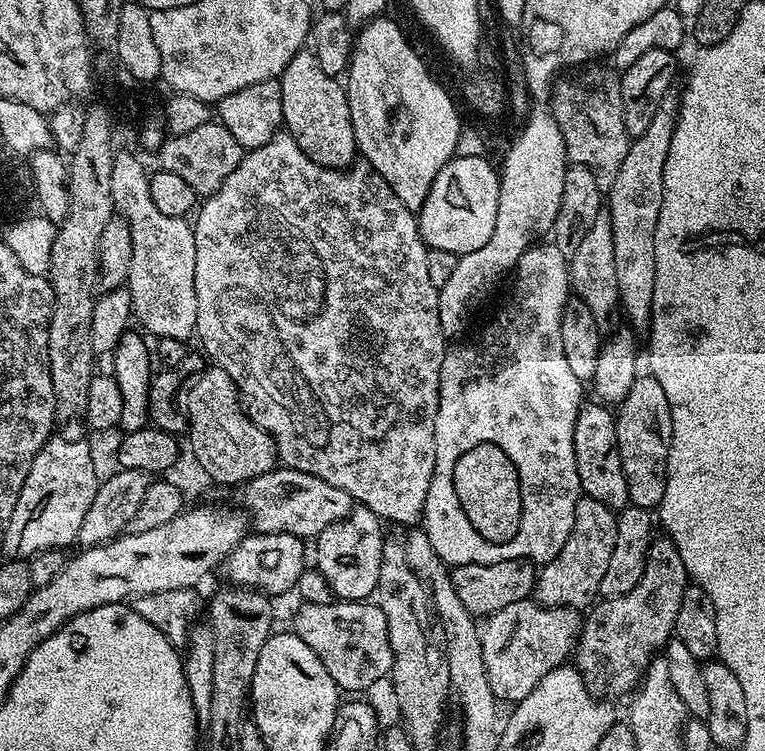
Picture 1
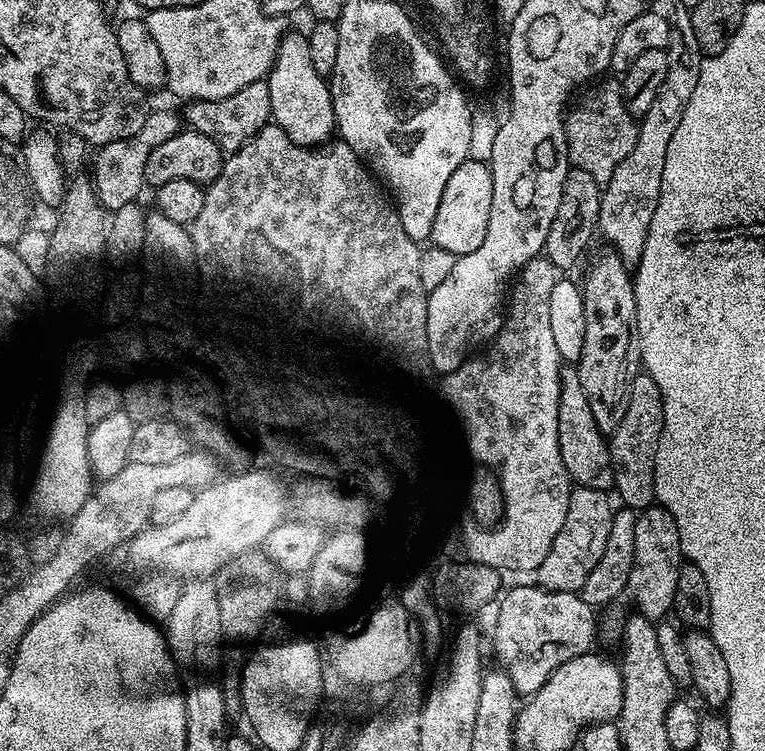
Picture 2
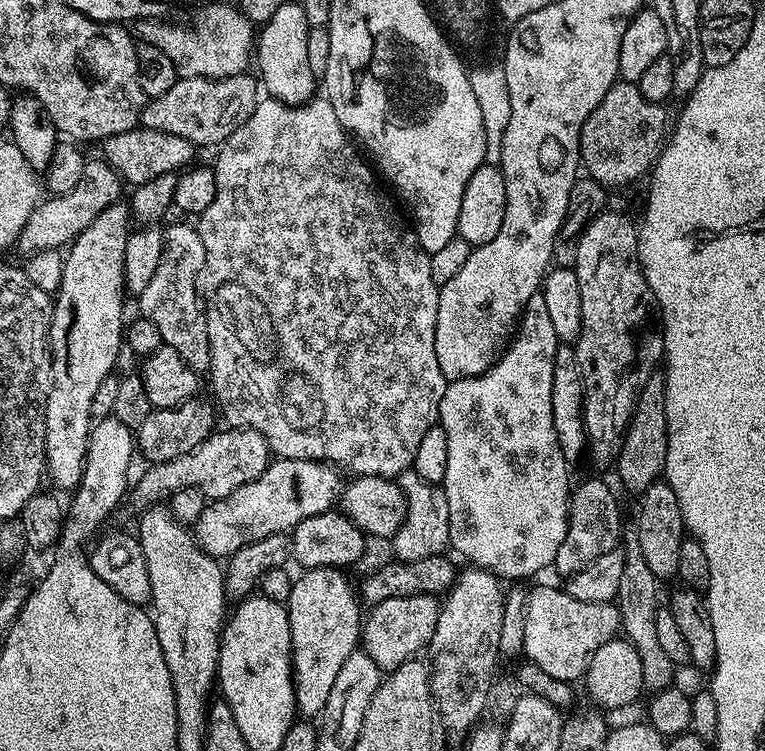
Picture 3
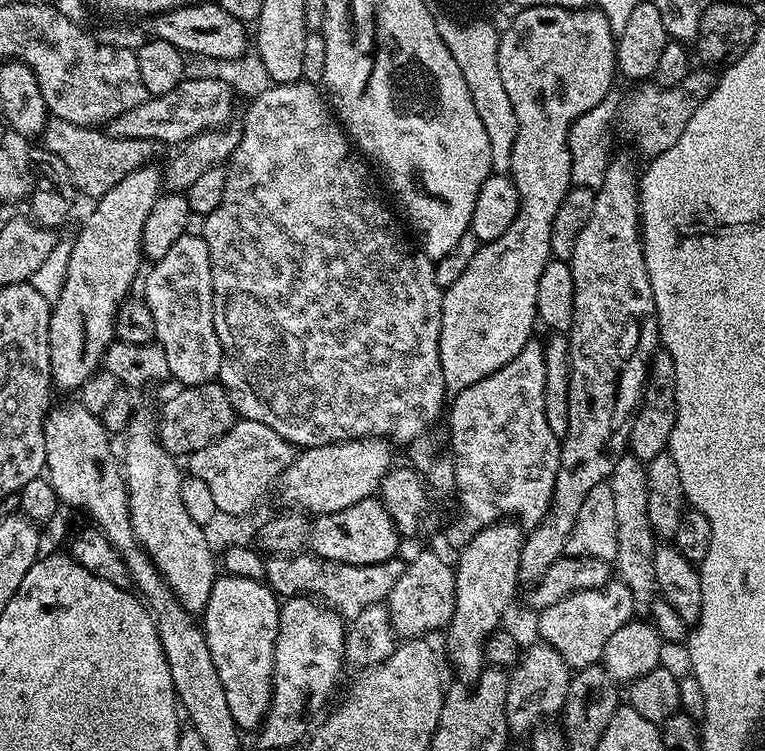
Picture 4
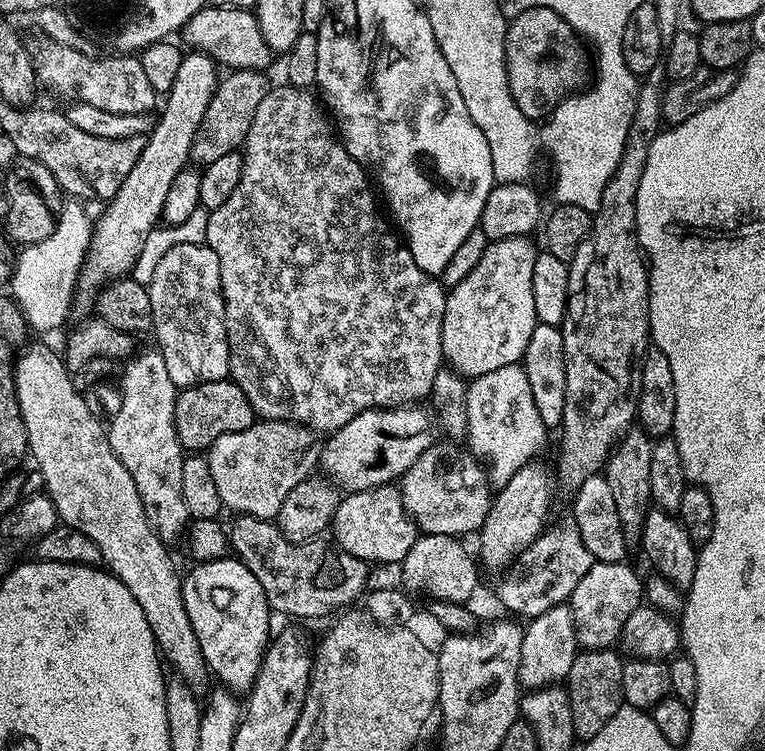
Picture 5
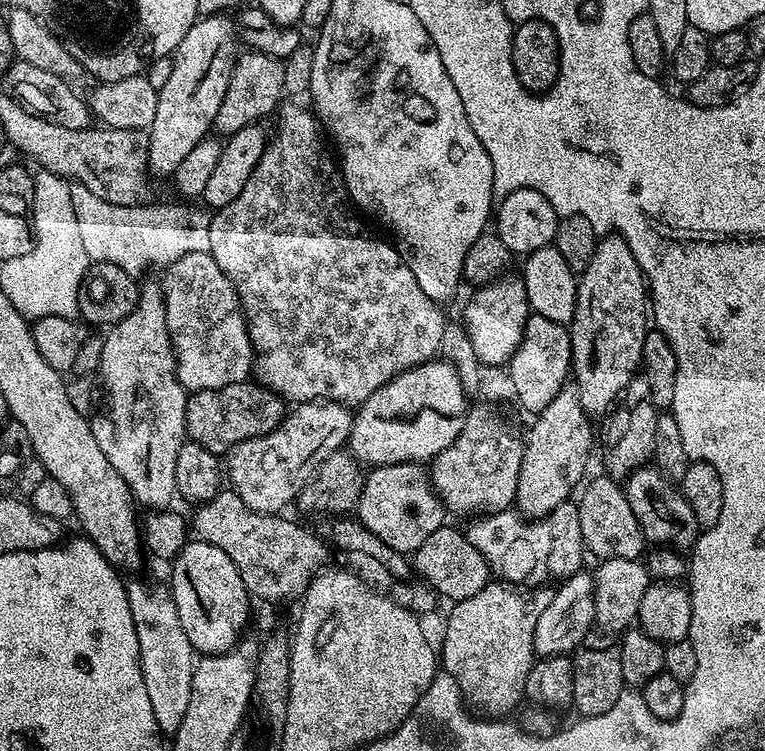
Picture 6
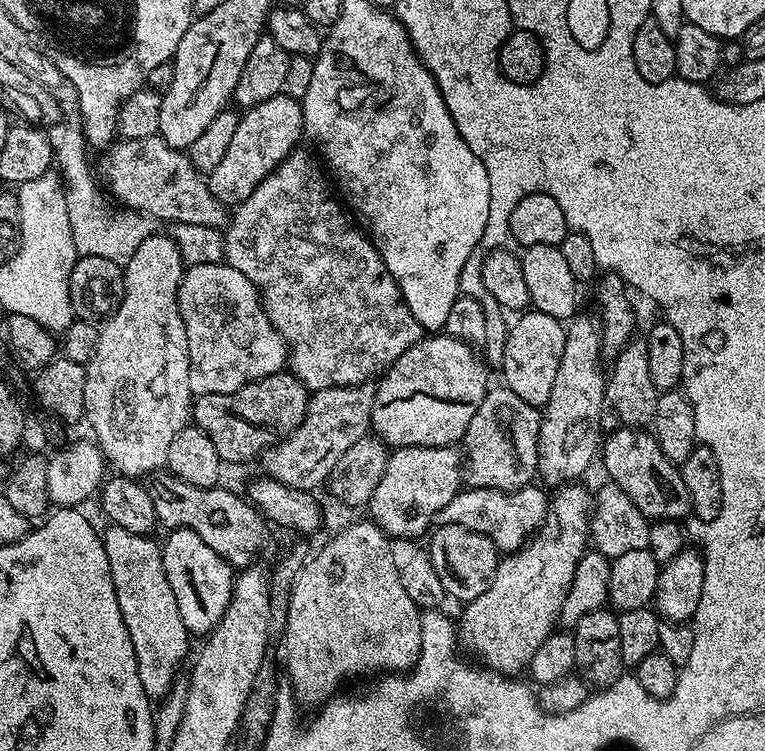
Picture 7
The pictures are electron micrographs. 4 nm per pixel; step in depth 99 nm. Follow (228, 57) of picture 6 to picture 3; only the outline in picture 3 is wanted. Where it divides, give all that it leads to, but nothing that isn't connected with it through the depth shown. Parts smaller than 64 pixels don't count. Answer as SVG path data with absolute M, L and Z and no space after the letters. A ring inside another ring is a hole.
M117 202L102 210L80 234L78 234L63 257L62 282L54 293L50 347L52 349L52 385L46 402L46 476L57 484L55 487L75 489L84 473L84 459L88 453L88 437L94 423L90 414L90 402L98 390L102 378L113 375L116 359L120 356L120 344L126 340L124 320L124 255L130 231L130 208L127 203Z

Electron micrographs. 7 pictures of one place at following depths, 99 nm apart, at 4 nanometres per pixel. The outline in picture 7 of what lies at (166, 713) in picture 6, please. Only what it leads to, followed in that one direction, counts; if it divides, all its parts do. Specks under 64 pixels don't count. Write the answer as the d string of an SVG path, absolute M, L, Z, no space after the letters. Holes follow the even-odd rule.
M115 526L103 529L104 549L110 562L110 578L114 582L114 590L118 594L118 610L122 610L122 618L126 622L126 630L130 630L130 642L134 646L134 658L138 662L138 679L142 681L142 690L150 698L163 698L172 691L177 683L176 675L180 667L189 659L188 640L190 634L182 622L182 614L178 614L178 602L174 598L174 590L170 590L170 582L166 582L164 569L164 553L161 545L156 544L151 535L139 536Z

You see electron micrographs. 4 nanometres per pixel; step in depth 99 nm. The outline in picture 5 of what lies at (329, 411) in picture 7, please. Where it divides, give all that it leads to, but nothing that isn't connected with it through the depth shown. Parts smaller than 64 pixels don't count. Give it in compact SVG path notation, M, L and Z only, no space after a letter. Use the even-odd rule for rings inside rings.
M263 418L246 430L219 436L207 448L206 459L224 508L241 516L275 518L278 510L282 510L282 502L286 502L286 494L317 471L322 444L316 439L317 433L303 424Z

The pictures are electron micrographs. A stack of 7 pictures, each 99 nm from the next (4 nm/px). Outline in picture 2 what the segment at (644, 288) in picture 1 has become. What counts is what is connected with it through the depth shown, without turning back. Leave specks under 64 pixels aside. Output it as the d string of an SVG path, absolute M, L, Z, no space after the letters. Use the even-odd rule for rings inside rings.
M678 6L671 13L672 38L666 49L669 69L654 103L641 117L634 150L626 156L625 161L614 170L614 178L602 192L602 210L600 211L599 231L609 240L611 247L629 268L637 267L643 258L646 240L649 236L650 224L654 211L661 197L662 171L665 170L666 153L670 140L682 118L686 116L686 105L690 102L694 89L698 86L704 55L694 36L691 22L691 11Z

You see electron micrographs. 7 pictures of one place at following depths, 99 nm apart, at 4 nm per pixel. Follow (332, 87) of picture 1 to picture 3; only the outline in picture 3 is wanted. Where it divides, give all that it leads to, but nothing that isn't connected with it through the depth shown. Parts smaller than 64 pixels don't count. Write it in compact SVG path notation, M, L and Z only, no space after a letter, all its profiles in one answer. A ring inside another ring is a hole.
M299 2L284 3L259 29L254 40L254 64L260 67L263 91L271 99L297 106L303 106L313 99L315 92L312 91L315 88L317 91L318 77L314 70L310 70L310 58L306 51L308 30L306 14Z

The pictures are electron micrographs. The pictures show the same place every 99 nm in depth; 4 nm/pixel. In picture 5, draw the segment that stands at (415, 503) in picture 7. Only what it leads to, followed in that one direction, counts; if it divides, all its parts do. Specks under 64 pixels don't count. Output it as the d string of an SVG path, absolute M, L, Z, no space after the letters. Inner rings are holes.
M395 483L347 493L334 514L330 532L335 544L343 552L354 554L354 558L371 562L373 565L399 565L406 558L406 554L410 554L410 546L414 546L418 535L416 523L408 515L400 497L400 489Z

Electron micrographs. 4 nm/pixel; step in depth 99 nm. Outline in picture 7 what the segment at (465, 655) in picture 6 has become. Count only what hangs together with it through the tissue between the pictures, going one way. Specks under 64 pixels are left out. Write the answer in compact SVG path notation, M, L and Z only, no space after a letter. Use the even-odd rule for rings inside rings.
M568 482L555 489L556 497L553 495L550 500L550 516L553 521L556 519L556 529L545 536L533 535L516 552L507 553L496 567L490 586L486 586L478 598L463 605L464 613L460 620L458 616L458 644L469 657L477 656L472 658L483 667L509 678L523 673L538 646L542 646L544 639L557 627L566 594L570 594L570 582L574 582L574 570L578 570L578 562L590 548L590 513L594 496L582 485L580 482Z

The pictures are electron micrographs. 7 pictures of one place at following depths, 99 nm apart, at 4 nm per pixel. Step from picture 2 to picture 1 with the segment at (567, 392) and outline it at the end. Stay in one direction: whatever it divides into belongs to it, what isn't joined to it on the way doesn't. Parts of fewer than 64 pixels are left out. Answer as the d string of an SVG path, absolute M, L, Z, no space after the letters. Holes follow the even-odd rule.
M585 403L581 407L574 428L574 458L578 466L580 491L613 510L629 507L626 490L626 474L622 470L622 458L618 454L616 418L611 407L603 403Z

